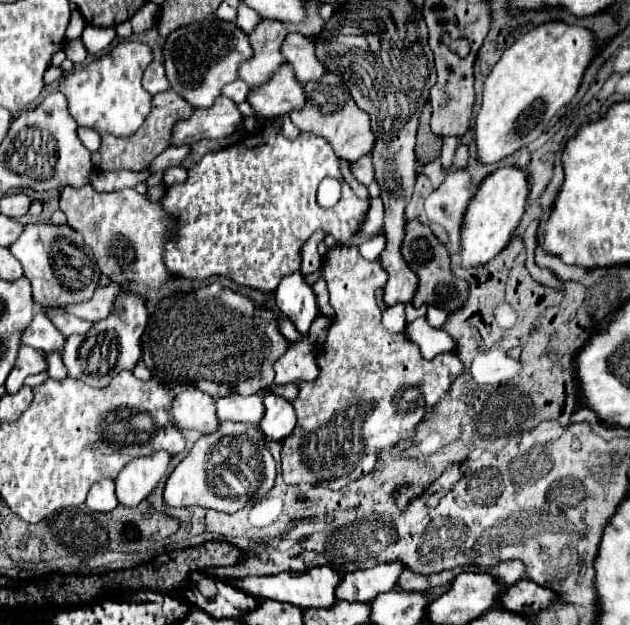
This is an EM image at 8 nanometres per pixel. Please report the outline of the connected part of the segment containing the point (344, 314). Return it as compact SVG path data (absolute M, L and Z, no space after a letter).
M338 246L324 256L324 268L318 274L326 278L332 294L334 322L328 328L326 342L316 348L316 364L320 374L312 380L298 380L298 396L292 400L298 422L290 436L282 440L282 476L286 484L314 484L332 490L344 488L348 482L366 476L376 462L376 456L384 448L392 448L398 440L414 436L414 428L430 412L438 398L450 390L452 380L464 372L460 358L454 352L438 354L432 360L424 360L416 342L404 332L392 334L380 322L380 310L376 306L374 292L386 282L386 272L380 262L368 262L360 256L358 248Z

